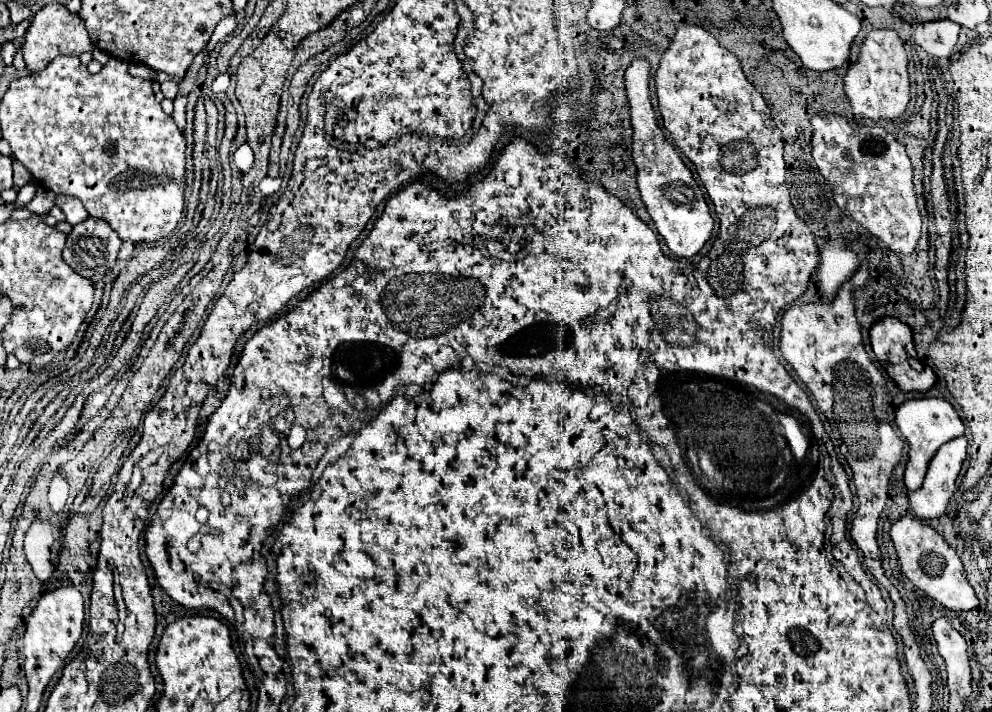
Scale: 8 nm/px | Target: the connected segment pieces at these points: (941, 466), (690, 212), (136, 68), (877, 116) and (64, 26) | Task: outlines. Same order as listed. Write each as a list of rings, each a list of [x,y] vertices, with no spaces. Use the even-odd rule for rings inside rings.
[[[960,436],[942,444],[928,464],[928,472],[920,490],[908,490],[910,508],[918,518],[930,520],[944,514],[952,494],[954,482],[966,458],[966,438]]]
[[[634,60],[626,70],[626,96],[630,104],[630,122],[632,122],[632,160],[636,164],[636,184],[640,190],[640,198],[646,204],[650,218],[656,224],[658,234],[664,238],[666,246],[678,258],[692,258],[700,252],[700,248],[708,242],[710,232],[714,228],[714,220],[710,216],[710,208],[704,200],[704,194],[692,172],[676,154],[676,148],[666,142],[664,132],[660,130],[654,108],[650,102],[650,64],[642,60]]]
[[[130,64],[128,72],[132,76],[138,76],[138,78],[144,78],[144,80],[150,80],[150,82],[156,80],[156,72],[150,66],[144,66],[144,64]]]
[[[872,30],[862,46],[856,64],[852,64],[844,76],[844,92],[854,108],[856,122],[894,120],[910,102],[908,82],[908,58],[902,40],[894,30]]]
[[[62,4],[44,6],[32,18],[32,26],[26,32],[24,46],[22,46],[24,62],[30,72],[42,72],[56,56],[80,56],[82,52],[92,52],[92,50],[94,50],[94,46],[88,38],[84,22],[80,20],[78,14],[70,14]]]

